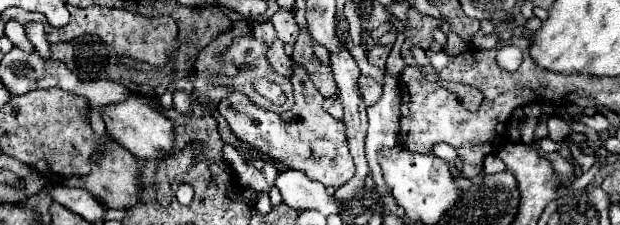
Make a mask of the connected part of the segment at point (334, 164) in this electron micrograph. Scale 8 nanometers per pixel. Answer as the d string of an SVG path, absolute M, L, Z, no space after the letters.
M296 62L292 64L290 82L294 88L294 106L282 114L274 114L256 106L246 94L226 96L224 100L220 100L218 110L242 142L260 148L260 152L286 164L288 168L306 172L312 180L318 180L328 188L340 188L352 178L354 172L354 162L348 152L346 126L344 122L334 120L322 108L324 96L316 90L316 86L312 86L314 82L310 82L306 70L302 70L302 66L298 66Z

